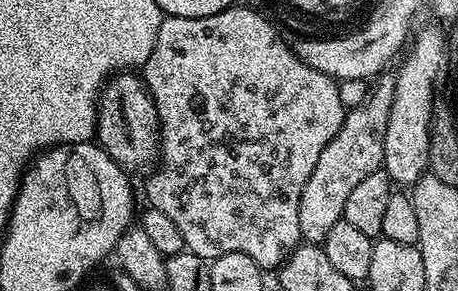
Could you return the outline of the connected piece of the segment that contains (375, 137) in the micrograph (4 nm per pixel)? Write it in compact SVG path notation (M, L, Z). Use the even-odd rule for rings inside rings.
M384 73L375 80L365 99L345 114L342 129L334 133L330 145L322 149L306 189L302 189L302 201L298 201L298 229L304 243L323 244L326 233L344 218L346 200L351 191L370 173L384 166L384 146L386 145L386 121L390 121L390 105L394 101L395 78Z

